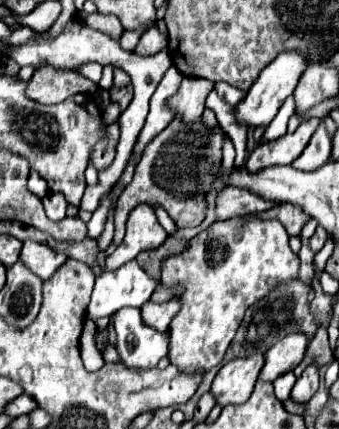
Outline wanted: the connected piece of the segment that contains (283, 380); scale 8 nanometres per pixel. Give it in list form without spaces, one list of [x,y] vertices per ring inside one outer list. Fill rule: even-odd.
[[[286,372],[286,374],[282,374],[280,378],[276,378],[276,380],[274,380],[274,392],[276,392],[276,398],[282,400],[282,402],[284,402],[286,398],[290,398],[290,392],[292,392],[294,382],[296,382],[294,372]]]

